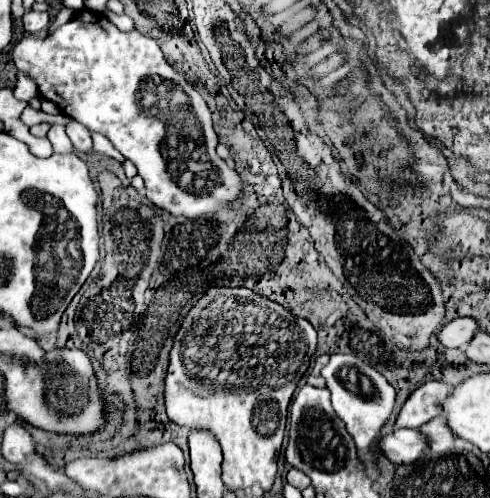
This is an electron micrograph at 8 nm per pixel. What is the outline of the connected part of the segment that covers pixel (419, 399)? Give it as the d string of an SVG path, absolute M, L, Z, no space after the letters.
M426 382L416 388L404 402L394 428L420 428L430 418L442 414L442 402L446 400L452 386L442 382Z

